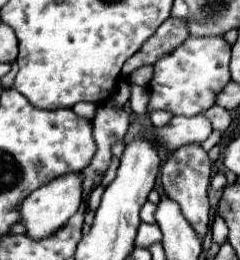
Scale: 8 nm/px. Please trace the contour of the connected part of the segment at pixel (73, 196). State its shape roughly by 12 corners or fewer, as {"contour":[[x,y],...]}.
{"contour":[[78,171],[32,191],[20,207],[26,235],[52,235],[78,211]]}

